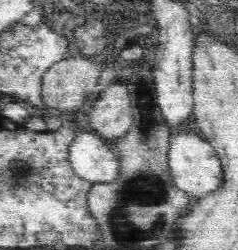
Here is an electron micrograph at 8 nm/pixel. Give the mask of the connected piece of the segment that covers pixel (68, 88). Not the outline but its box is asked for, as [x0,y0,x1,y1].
[42,57,103,112]

